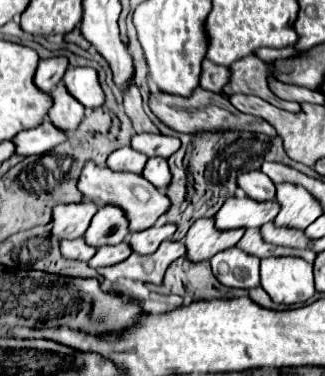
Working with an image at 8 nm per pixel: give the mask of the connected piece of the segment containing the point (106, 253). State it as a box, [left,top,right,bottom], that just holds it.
[87,242,131,268]

